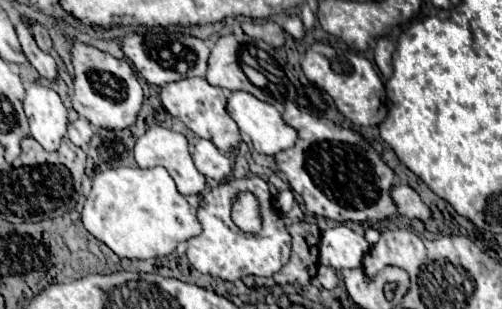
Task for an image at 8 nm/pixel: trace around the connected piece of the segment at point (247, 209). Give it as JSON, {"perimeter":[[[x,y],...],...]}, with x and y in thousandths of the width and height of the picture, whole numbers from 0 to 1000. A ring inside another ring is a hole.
{"perimeter":[[[474,631],[474,657],[466,657],[462,709],[482,748],[514,748],[518,709],[514,709],[514,650],[506,631]]]}

